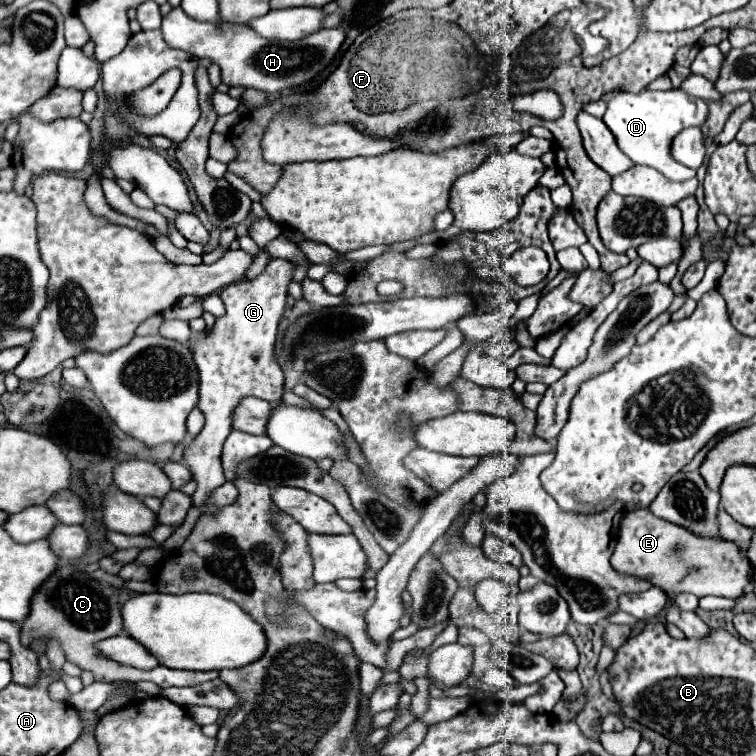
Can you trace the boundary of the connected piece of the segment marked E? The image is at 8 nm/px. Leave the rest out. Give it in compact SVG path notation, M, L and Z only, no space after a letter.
M650 509L628 511L628 531L622 531L612 555L612 567L648 579L652 585L664 589L668 595L694 593L696 597L716 595L738 599L750 583L754 571L744 551L726 539L696 537L692 531L658 519Z

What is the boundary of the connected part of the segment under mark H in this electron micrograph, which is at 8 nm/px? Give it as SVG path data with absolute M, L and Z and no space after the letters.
M174 7L162 19L164 41L172 49L182 49L200 59L212 59L222 69L222 81L226 85L242 85L254 87L266 93L282 91L286 87L298 87L310 79L314 79L336 55L340 45L344 43L346 33L338 29L320 29L300 41L268 41L248 29L246 25L236 23L202 23L188 17L182 7Z

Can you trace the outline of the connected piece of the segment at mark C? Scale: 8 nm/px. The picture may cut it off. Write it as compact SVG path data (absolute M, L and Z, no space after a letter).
M60 565L58 571L38 589L32 599L32 611L26 621L22 621L22 645L30 645L34 639L58 639L66 651L66 659L76 663L80 669L88 669L94 673L96 681L152 681L166 687L190 687L218 677L218 671L178 671L168 667L156 667L152 671L142 671L134 667L120 665L116 661L108 661L96 649L96 643L118 635L122 631L122 615L116 593L110 587L94 581L72 565Z

